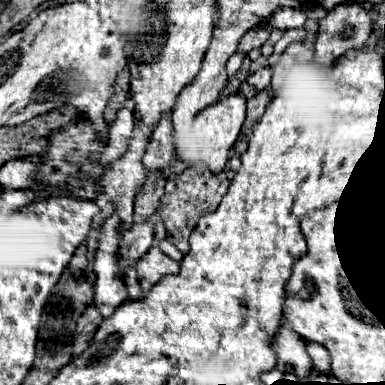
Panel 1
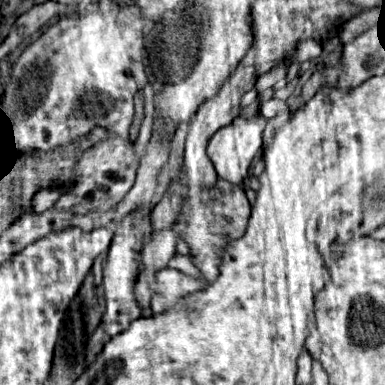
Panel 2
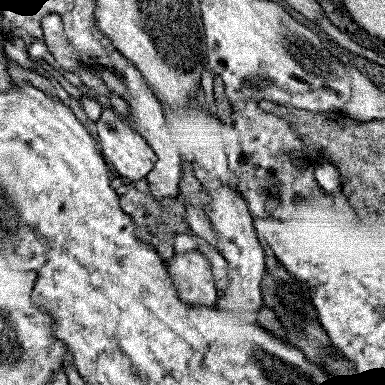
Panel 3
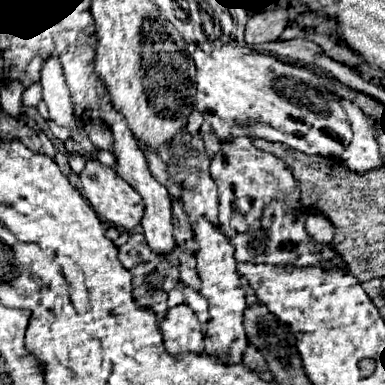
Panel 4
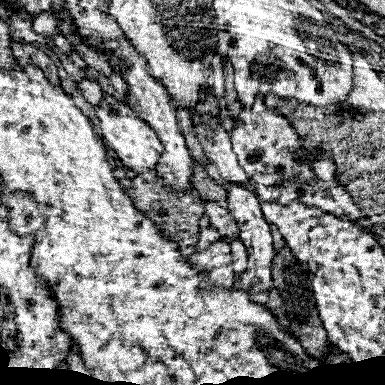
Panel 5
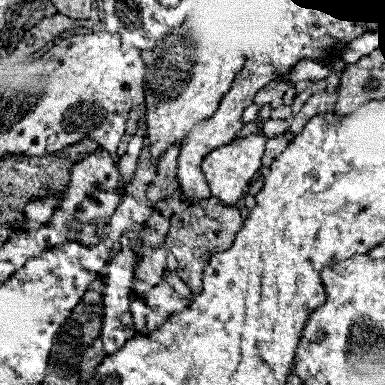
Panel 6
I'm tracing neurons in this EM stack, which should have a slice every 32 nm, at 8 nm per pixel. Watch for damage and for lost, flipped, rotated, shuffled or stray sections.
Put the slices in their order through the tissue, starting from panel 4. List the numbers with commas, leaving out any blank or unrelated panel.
4, 3, 5, 2, 6, 1

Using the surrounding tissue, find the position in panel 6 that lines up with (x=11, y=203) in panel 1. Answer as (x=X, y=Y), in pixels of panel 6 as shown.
(x=32, y=244)

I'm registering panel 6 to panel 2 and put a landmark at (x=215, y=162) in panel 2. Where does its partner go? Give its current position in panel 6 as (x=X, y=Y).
(x=210, y=180)

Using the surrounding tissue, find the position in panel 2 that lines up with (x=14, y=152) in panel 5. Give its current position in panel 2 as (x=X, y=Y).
(x=351, y=166)

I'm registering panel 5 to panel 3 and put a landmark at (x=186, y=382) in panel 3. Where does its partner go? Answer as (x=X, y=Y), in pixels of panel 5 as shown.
(x=196, y=363)

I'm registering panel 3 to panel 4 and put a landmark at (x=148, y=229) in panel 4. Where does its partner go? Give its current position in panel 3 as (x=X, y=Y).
(x=152, y=180)

